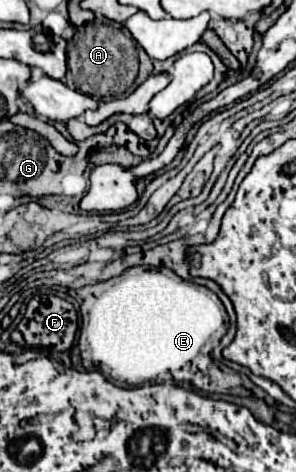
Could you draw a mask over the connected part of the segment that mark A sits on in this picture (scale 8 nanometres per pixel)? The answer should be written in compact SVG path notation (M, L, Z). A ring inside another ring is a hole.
M97 21L85 27L79 27L79 31L75 33L67 49L67 65L73 73L73 78L68 71L65 76L66 84L72 89L77 87L81 93L91 95L95 99L123 97L127 89L133 85L133 81L135 85L141 85L153 73L153 61L143 51L143 47L139 47L139 59L137 59L137 43L135 43L135 59L133 59L133 37L127 27L105 25ZM137 69L139 69L139 75L137 75Z

